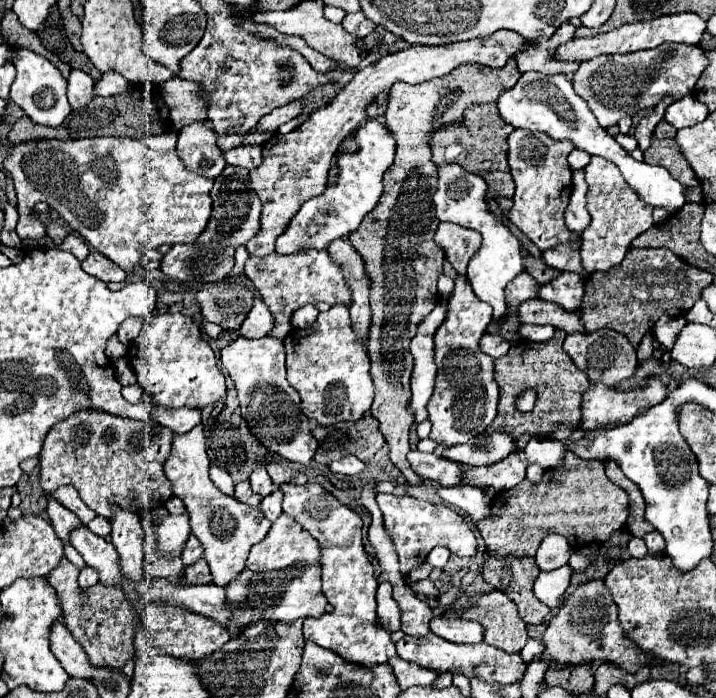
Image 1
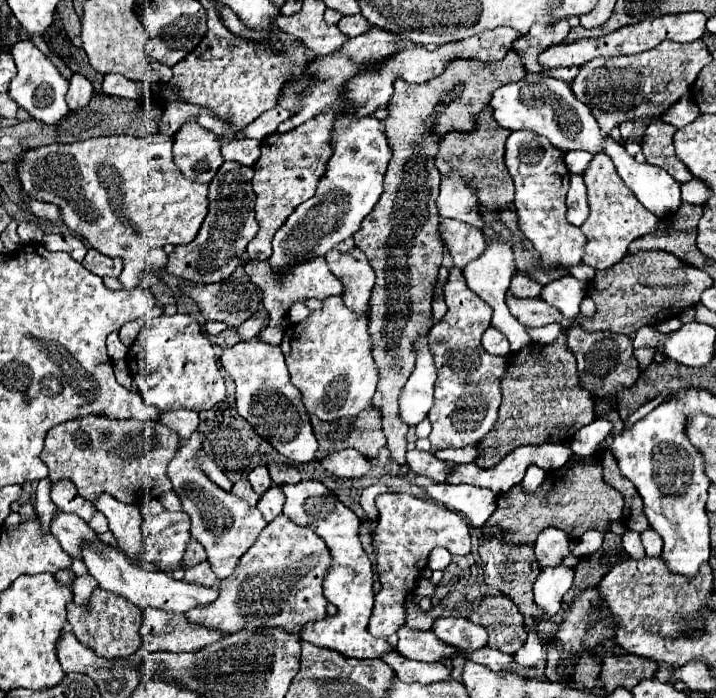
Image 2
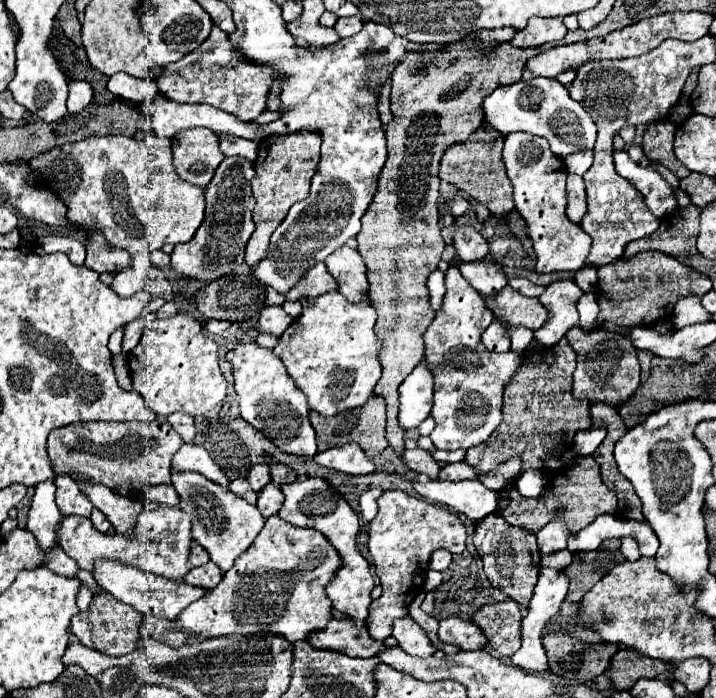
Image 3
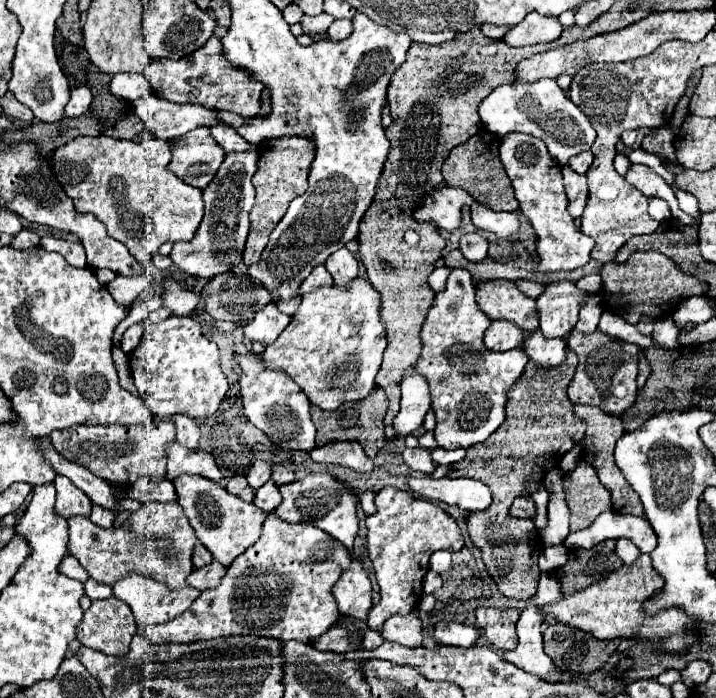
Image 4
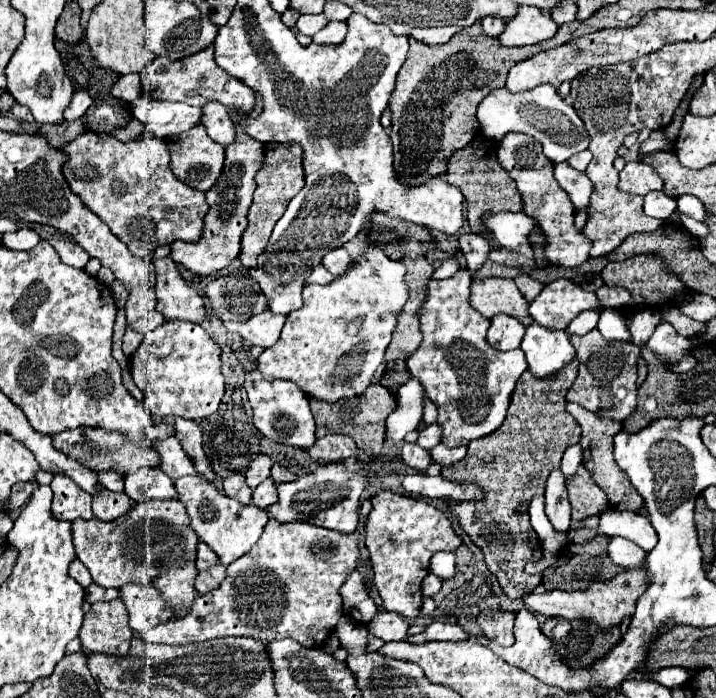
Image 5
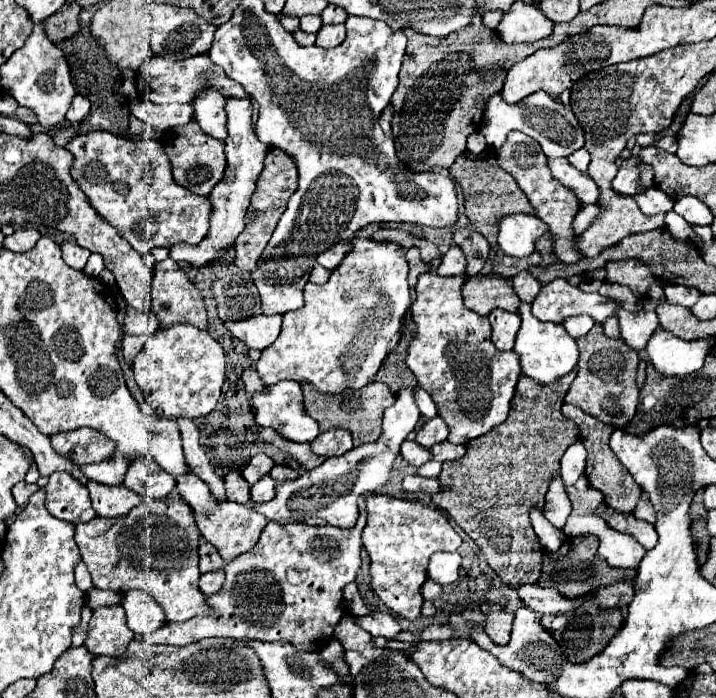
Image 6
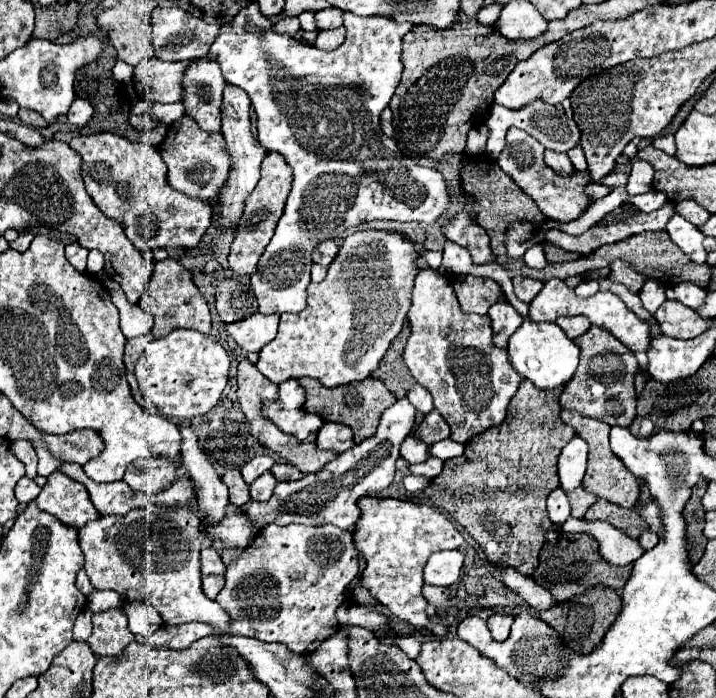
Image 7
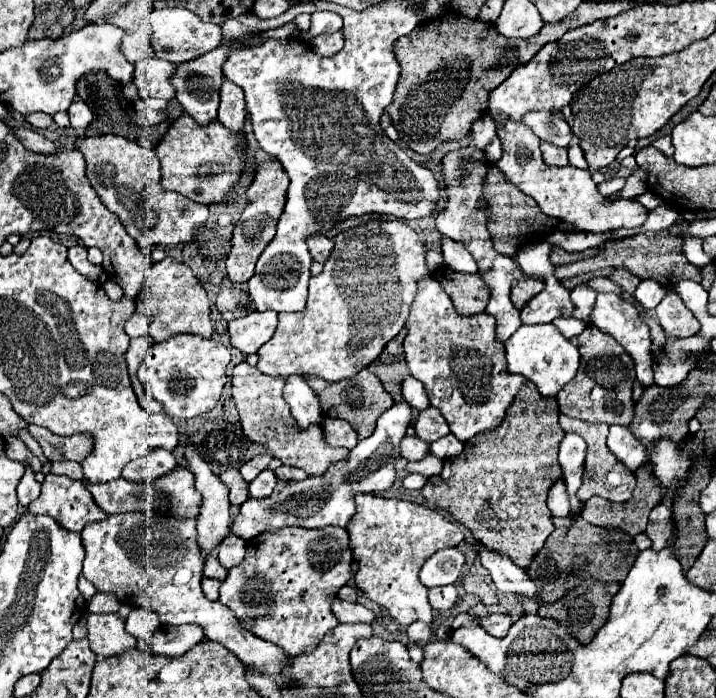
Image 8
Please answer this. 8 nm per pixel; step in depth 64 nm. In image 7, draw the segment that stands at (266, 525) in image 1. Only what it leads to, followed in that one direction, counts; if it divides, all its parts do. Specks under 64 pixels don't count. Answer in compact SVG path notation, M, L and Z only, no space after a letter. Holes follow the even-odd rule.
M228 506L226 518L216 526L208 530L210 538L224 540L224 548L246 548L254 540L254 530L250 528L248 518L244 512L234 512L236 506Z

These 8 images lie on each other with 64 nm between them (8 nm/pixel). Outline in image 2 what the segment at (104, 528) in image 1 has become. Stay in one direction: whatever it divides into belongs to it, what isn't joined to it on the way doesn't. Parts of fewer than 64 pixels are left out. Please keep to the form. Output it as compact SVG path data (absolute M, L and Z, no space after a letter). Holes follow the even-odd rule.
M100 512L94 514L94 518L88 522L88 526L90 526L96 534L104 534L104 532L108 532L108 520L106 520L104 514L100 514Z

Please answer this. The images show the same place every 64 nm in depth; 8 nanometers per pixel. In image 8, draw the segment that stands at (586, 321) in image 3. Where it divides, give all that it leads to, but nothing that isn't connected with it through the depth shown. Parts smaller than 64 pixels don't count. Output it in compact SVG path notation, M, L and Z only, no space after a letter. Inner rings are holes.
M556 318L552 324L556 324L556 328L558 328L564 336L568 336L568 338L578 336L578 334L586 328L586 324L580 322L580 320L576 320L576 318Z

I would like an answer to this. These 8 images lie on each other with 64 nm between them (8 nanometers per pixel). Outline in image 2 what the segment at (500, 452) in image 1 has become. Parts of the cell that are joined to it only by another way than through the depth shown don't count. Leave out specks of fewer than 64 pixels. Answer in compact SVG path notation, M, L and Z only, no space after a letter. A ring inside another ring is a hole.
M466 446L466 448L450 448L450 450L436 450L436 458L448 462L448 464L468 464L474 462L478 456L478 446Z

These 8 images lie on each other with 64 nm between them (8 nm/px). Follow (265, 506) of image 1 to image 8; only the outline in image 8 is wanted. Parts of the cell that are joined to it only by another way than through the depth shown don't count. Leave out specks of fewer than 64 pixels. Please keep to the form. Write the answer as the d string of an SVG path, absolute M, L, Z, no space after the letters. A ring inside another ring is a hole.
M264 470L260 476L256 476L252 482L250 482L250 496L252 498L264 498L264 496L270 496L274 486L276 486L276 474L274 470Z

